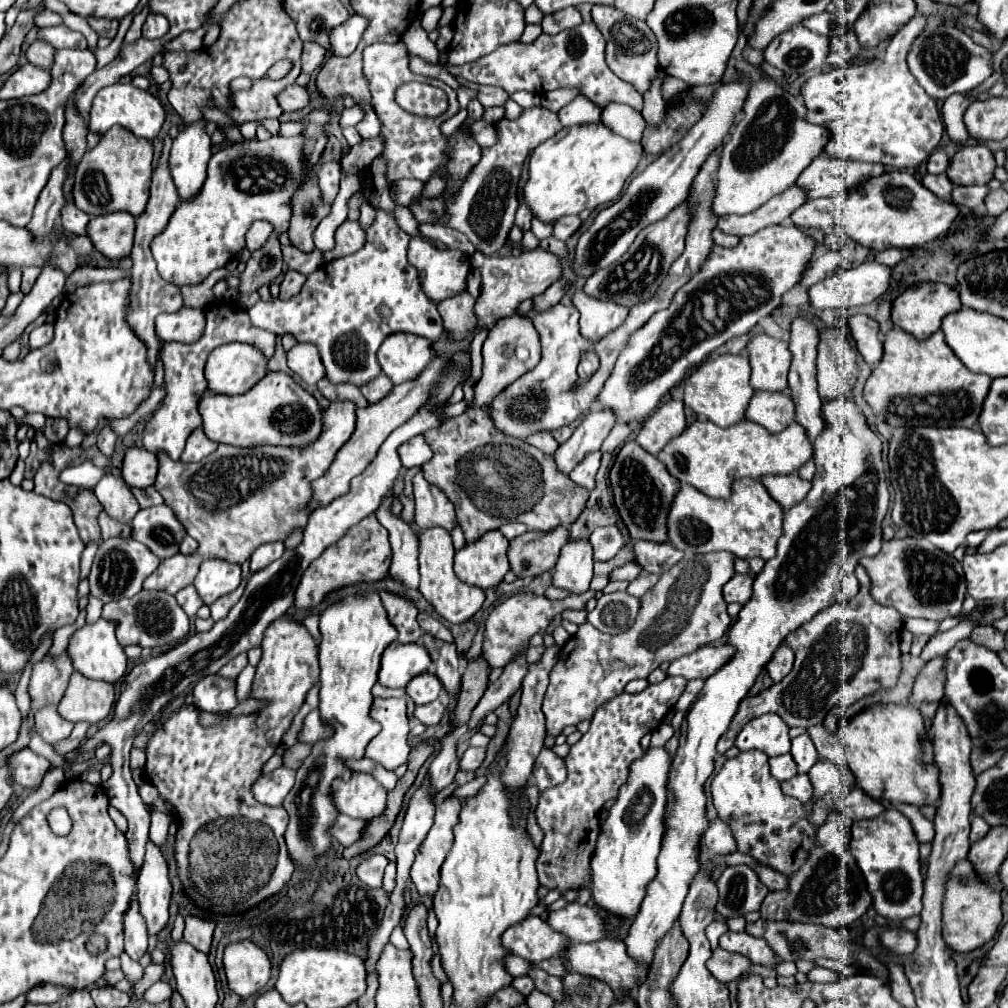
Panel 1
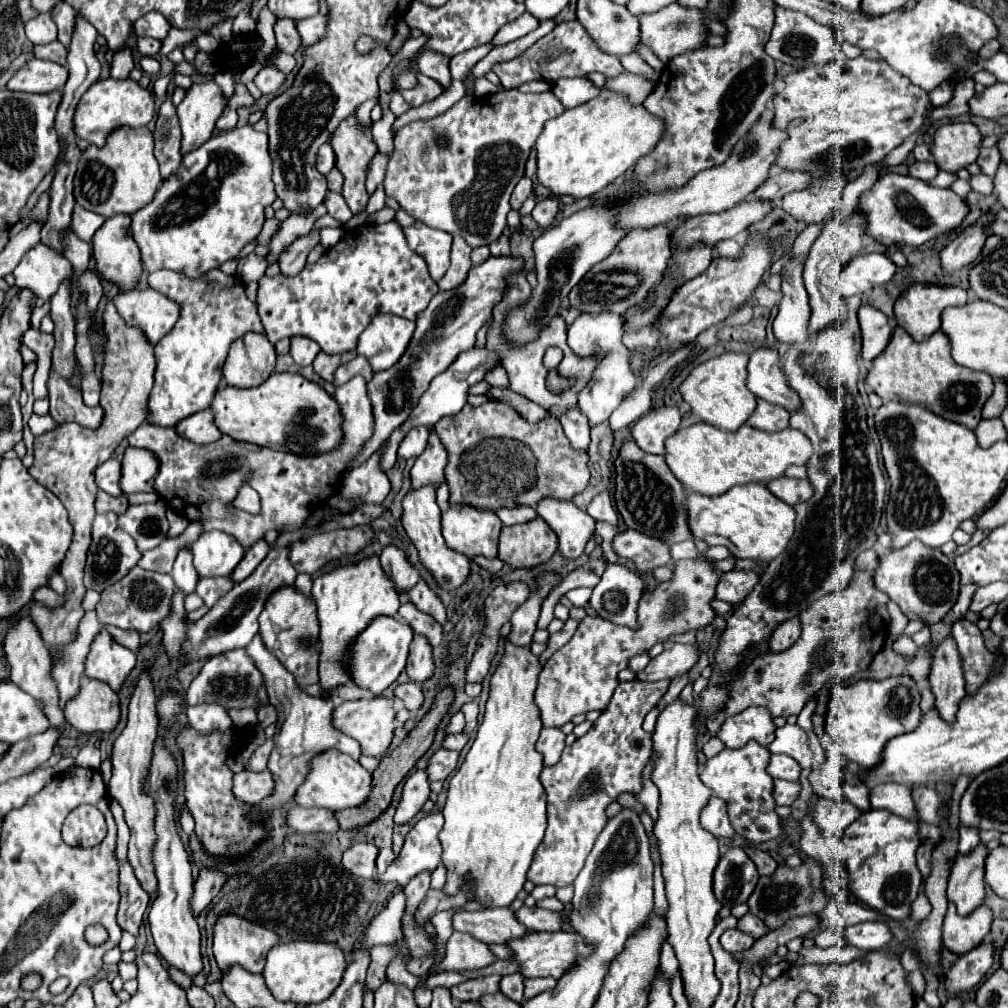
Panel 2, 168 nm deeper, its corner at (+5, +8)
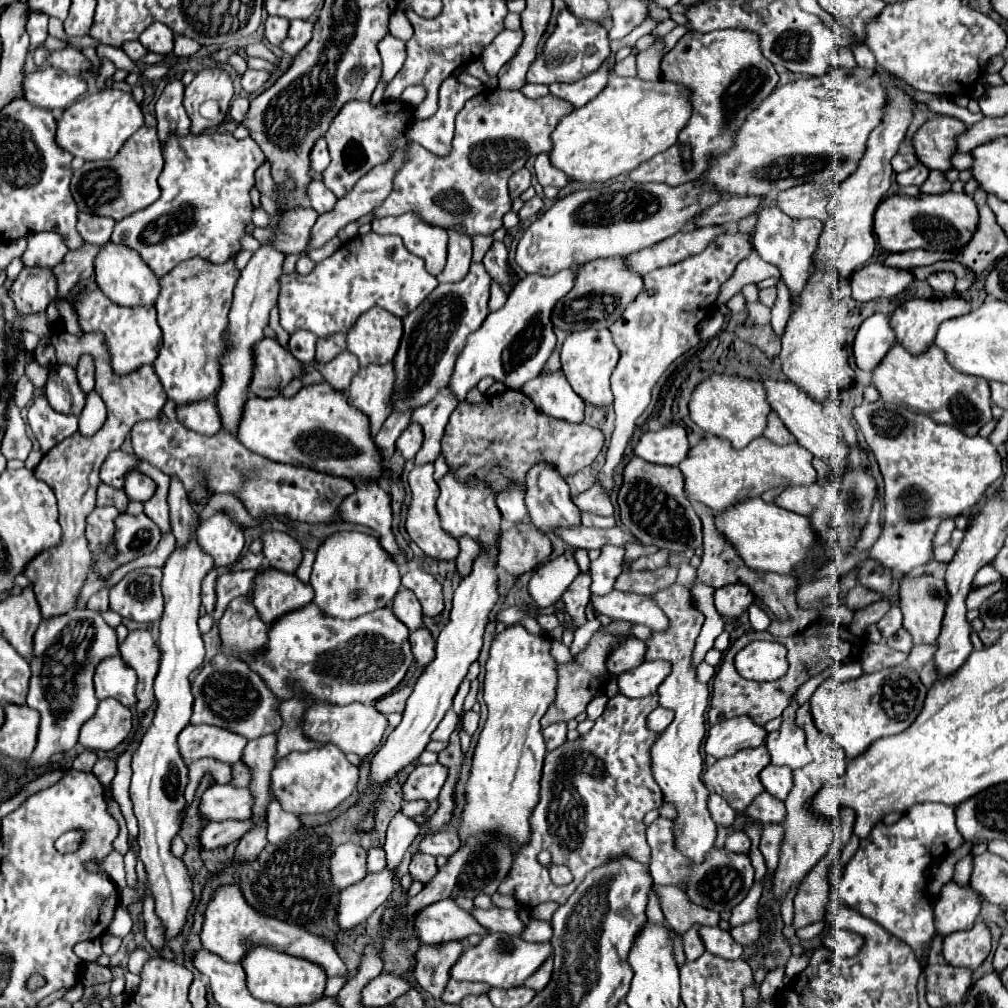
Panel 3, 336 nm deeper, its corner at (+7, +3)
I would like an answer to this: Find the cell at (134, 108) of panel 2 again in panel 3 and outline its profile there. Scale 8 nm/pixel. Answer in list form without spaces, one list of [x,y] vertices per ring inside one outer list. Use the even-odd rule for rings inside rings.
[[[107,88],[89,96],[83,96],[81,100],[73,102],[63,116],[57,120],[57,134],[55,140],[63,150],[71,152],[75,158],[83,160],[109,160],[113,158],[119,148],[125,144],[125,140],[135,134],[145,124],[143,110],[135,102],[135,98],[127,92]]]

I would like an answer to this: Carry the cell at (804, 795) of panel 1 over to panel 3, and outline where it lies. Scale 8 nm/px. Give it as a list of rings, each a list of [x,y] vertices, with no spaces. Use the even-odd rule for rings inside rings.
[[[763,792],[763,794],[759,794],[751,802],[751,806],[747,808],[745,814],[749,818],[753,818],[753,820],[763,822],[763,824],[767,824],[767,822],[783,822],[783,818],[785,818],[785,806],[783,806],[783,800]]]

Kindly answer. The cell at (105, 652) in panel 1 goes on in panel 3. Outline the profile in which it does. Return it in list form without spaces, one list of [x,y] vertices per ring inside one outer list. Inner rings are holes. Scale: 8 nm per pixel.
[[[111,656],[111,658],[103,658],[103,662],[99,662],[99,666],[95,668],[95,692],[97,698],[115,698],[119,700],[123,706],[133,708],[135,706],[135,670],[131,670],[123,658]]]

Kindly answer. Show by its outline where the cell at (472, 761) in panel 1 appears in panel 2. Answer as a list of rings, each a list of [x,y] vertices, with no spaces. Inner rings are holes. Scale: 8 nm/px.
[[[449,749],[435,751],[425,767],[429,781],[445,781],[449,773],[457,767],[457,759],[459,759],[457,751],[449,751]]]

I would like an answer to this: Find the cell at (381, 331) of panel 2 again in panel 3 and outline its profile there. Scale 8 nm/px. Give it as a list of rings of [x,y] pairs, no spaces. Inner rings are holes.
[[[373,308],[373,310],[367,310],[357,322],[355,326],[349,330],[347,334],[347,348],[349,352],[353,352],[361,366],[367,366],[367,364],[387,364],[393,360],[397,348],[399,348],[399,342],[401,342],[401,336],[403,336],[403,320],[393,316],[391,312],[383,310],[383,308]]]

